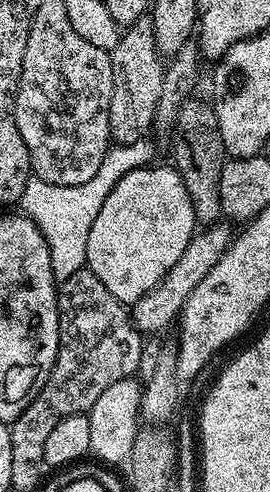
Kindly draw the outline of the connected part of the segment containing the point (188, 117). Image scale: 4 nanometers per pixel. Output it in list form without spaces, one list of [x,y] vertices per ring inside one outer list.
[[[191,97],[180,106],[179,115],[173,125],[171,135],[173,141],[173,164],[191,197],[192,210],[200,225],[214,225],[222,217],[221,201],[219,200],[219,181],[222,168],[227,161],[223,148],[222,136],[219,134],[218,118],[208,101]]]

